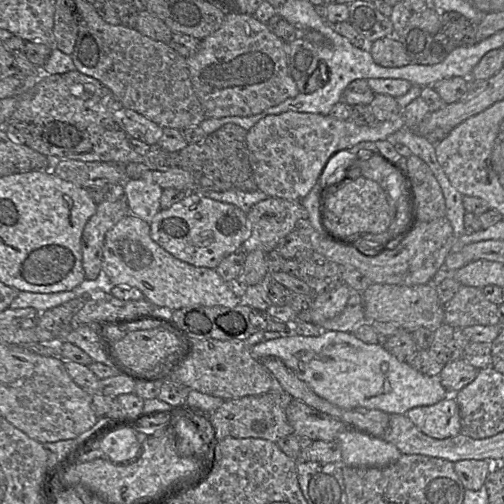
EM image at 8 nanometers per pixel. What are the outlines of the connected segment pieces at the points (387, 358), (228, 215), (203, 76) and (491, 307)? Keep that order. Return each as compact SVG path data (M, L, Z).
M322 330L317 336L288 335L262 341L250 349L253 356L258 359L279 358L318 396L344 409L363 407L378 409L388 414L406 414L414 407L433 405L450 395L441 384L439 376L422 374L408 362L398 360L383 345L365 343L353 332Z
M190 194L167 209L161 209L150 223L150 237L175 258L196 267L215 269L227 255L242 247L249 236L247 215L237 206Z
M227 10L221 27L200 40L198 50L187 57L190 77L207 118L251 116L276 106L300 92L288 67L288 44L254 15Z
M461 286L444 306L444 323L458 328L499 323L499 306L489 301L482 289Z

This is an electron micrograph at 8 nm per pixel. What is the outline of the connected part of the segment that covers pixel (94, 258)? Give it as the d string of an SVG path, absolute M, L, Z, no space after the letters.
M126 195L114 202L97 204L97 210L86 222L81 237L82 266L86 279L96 280L99 277L106 233L128 213Z

